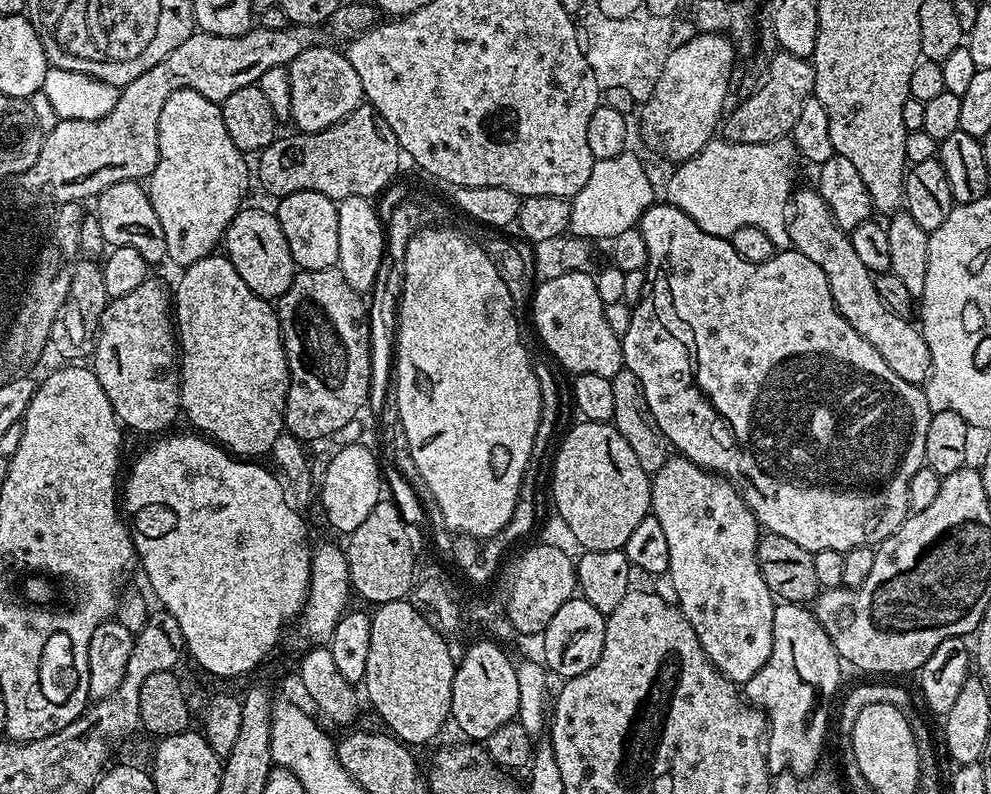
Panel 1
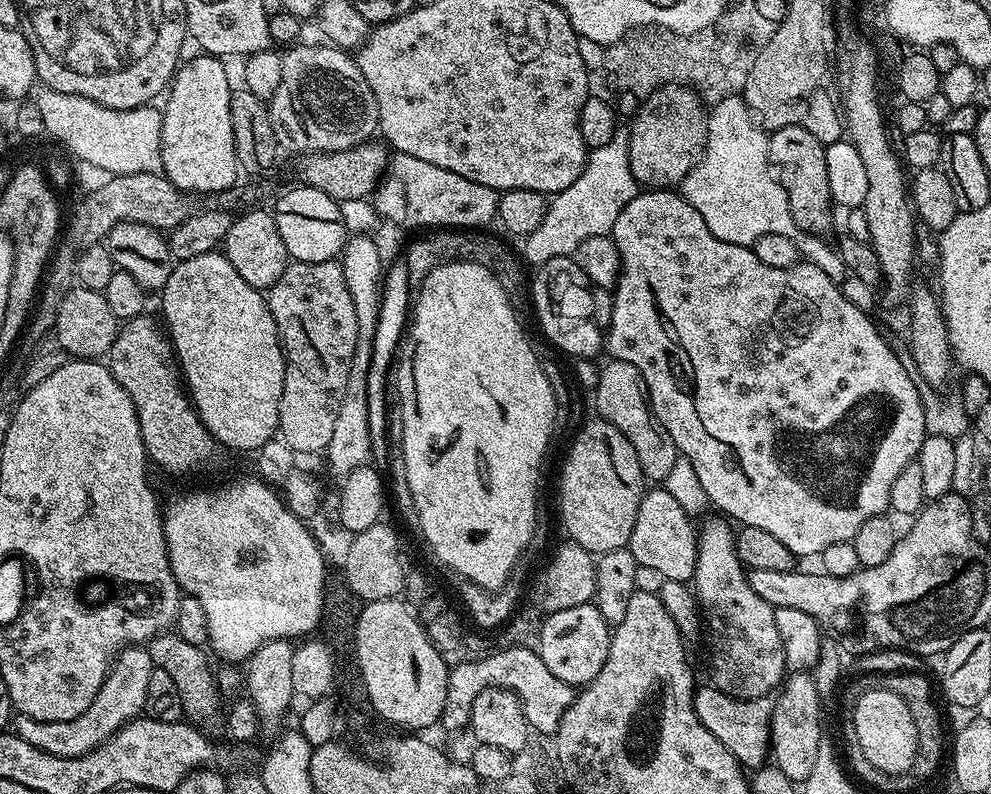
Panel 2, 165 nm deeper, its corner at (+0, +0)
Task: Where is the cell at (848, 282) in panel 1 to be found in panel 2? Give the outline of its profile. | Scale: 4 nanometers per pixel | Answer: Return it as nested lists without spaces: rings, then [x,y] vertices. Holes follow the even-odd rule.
[[[803,123],[773,131],[768,138],[768,162],[772,166],[772,171],[776,173],[776,180],[782,186],[782,190],[786,190],[790,214],[794,214],[797,229],[816,238],[823,237],[823,232],[828,232],[832,228],[834,201],[830,192],[829,175],[826,172],[826,152],[826,145],[818,142],[818,138],[814,138],[814,134],[810,134],[810,130],[806,130]]]

